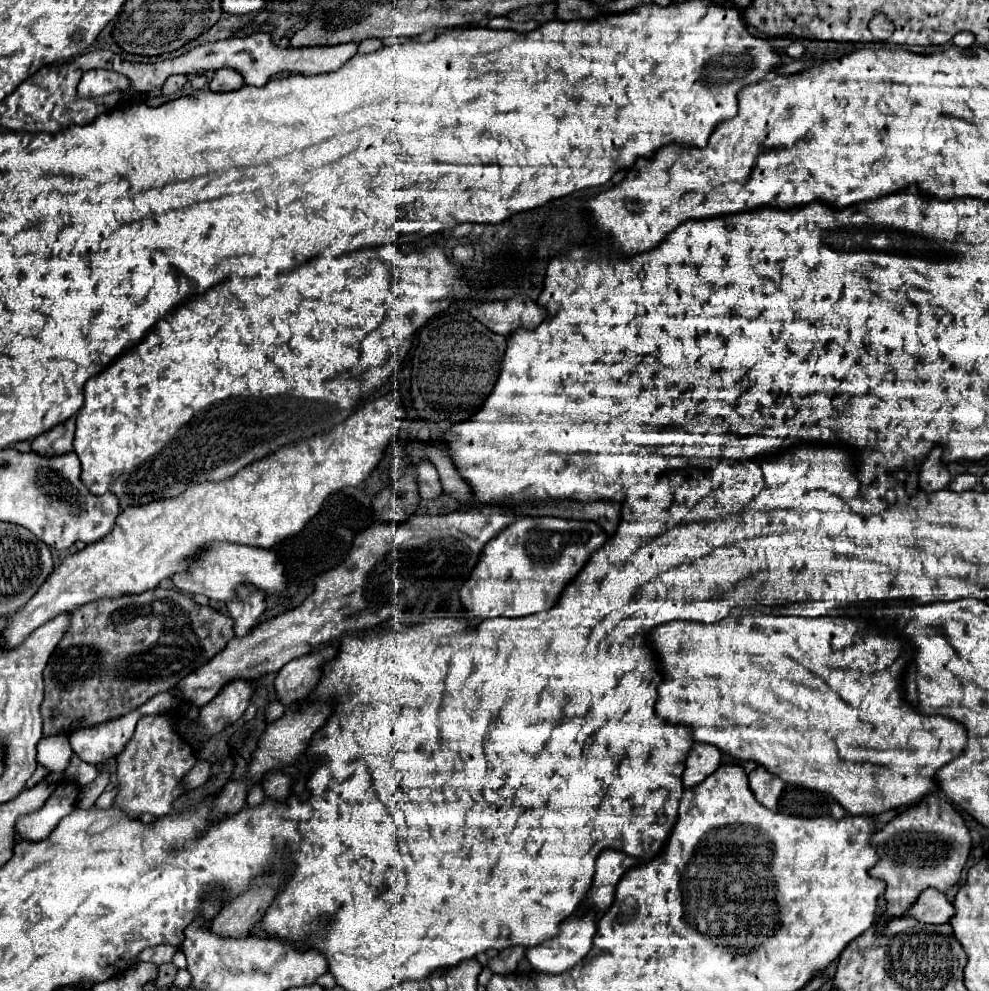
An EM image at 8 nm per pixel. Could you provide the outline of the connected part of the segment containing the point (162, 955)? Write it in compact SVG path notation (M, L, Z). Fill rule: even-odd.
M158 945L158 947L148 947L142 951L142 955L137 958L136 962L151 962L156 965L170 963L172 961L174 951L177 948L172 945Z

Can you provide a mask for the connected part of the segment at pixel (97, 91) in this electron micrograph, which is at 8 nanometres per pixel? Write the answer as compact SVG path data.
M92 69L82 75L82 81L78 85L80 97L102 97L112 91L124 91L128 89L128 81L122 79L122 75L116 75L114 71L106 69Z

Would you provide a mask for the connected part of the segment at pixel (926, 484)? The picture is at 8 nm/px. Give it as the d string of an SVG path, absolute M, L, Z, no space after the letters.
M936 447L922 461L922 467L918 473L918 487L926 493L932 493L932 491L946 489L948 483L950 483L950 473L942 463L942 451Z

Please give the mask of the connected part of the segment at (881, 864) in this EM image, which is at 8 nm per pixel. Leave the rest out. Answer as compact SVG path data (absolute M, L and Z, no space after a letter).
M932 791L930 795L920 799L914 807L908 807L906 811L896 815L896 819L886 823L880 831L876 831L872 835L872 845L878 851L878 863L870 869L870 875L886 883L886 893L884 893L884 899L886 899L884 919L886 919L886 915L902 917L912 907L912 903L916 903L920 893L928 887L938 887L940 891L948 891L952 885L956 885L960 881L962 867L968 861L970 849L972 849L972 837L956 807L948 803L948 799L940 791Z

